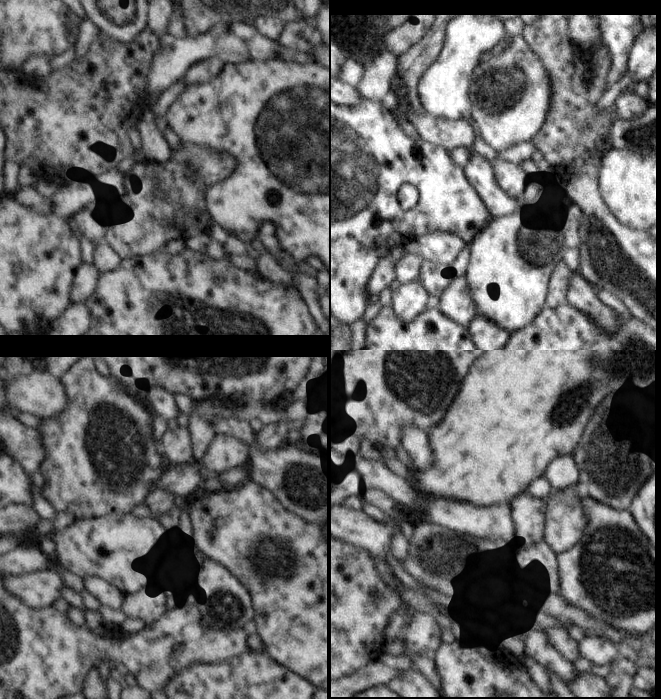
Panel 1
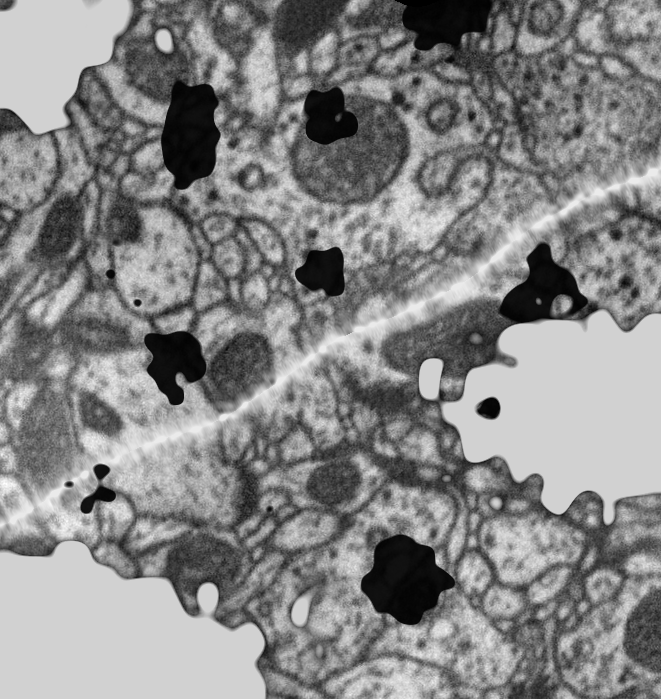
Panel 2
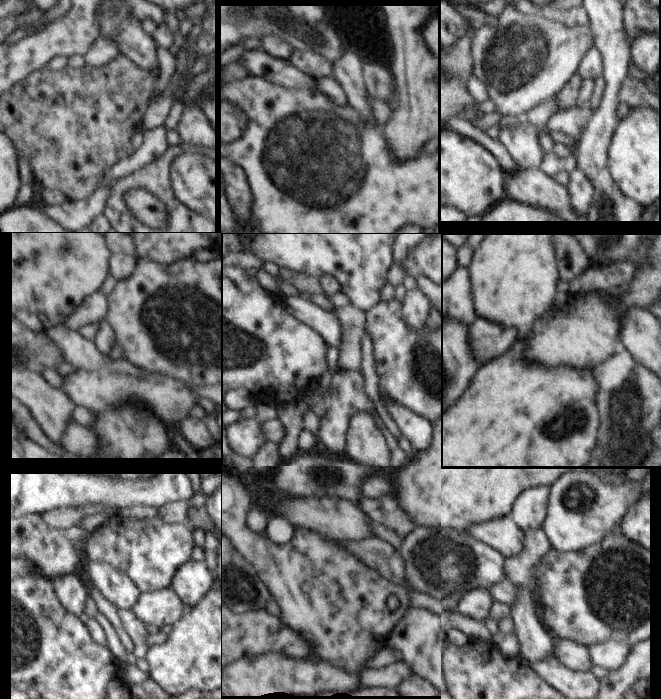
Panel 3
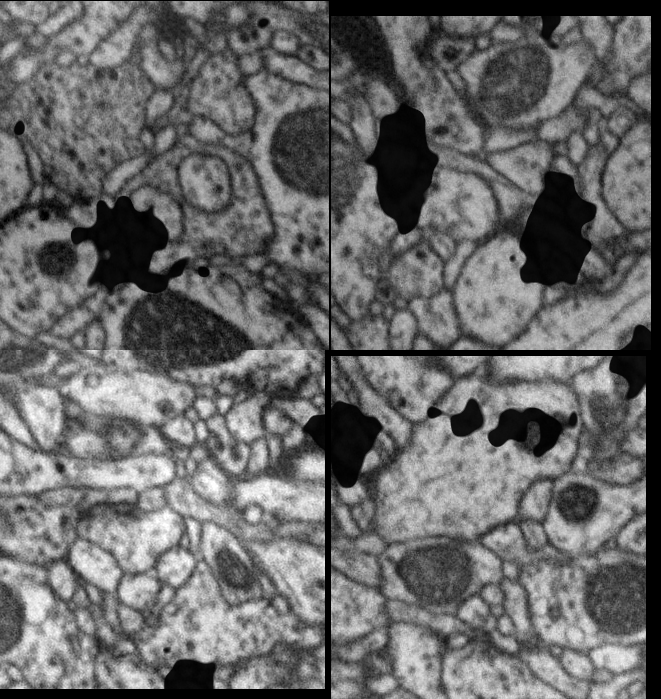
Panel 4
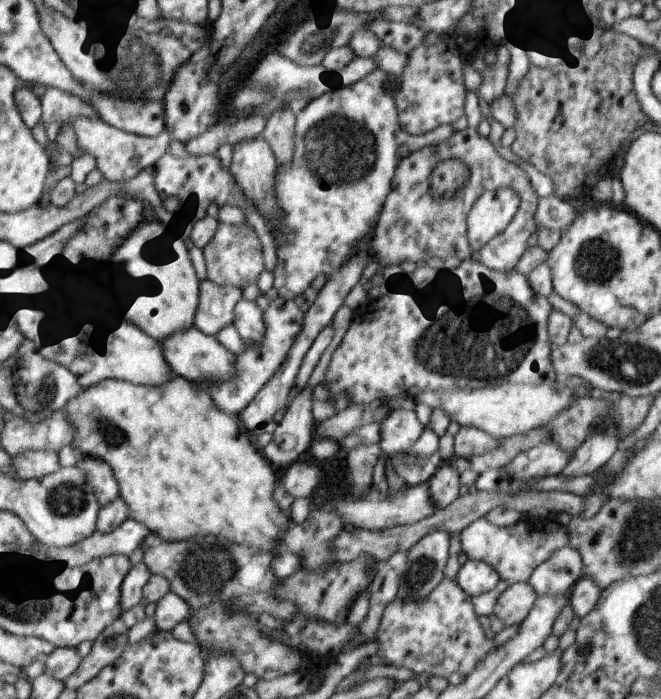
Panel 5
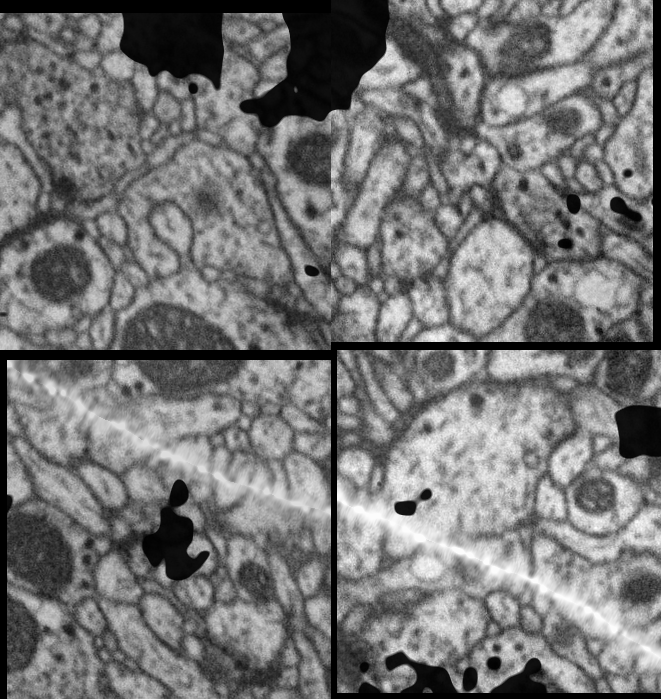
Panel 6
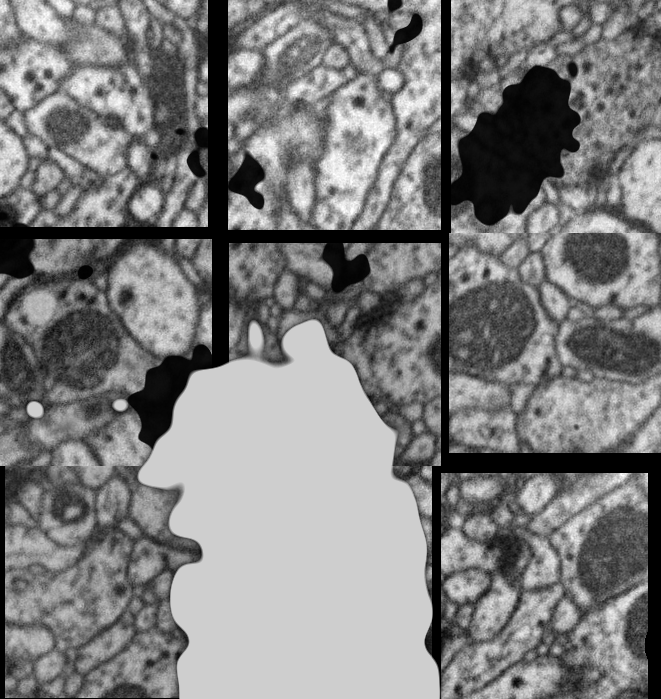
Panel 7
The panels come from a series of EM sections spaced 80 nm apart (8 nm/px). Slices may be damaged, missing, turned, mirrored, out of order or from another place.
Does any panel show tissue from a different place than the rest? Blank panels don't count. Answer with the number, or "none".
none

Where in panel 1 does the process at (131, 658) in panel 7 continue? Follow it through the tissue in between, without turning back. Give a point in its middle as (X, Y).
(473, 677)

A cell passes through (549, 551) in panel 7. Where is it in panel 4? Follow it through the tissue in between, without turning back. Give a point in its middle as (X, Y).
(96, 566)

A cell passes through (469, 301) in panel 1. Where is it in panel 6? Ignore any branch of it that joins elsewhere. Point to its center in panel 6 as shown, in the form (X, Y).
(429, 299)

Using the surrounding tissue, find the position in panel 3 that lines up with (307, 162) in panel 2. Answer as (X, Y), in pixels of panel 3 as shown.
(356, 171)

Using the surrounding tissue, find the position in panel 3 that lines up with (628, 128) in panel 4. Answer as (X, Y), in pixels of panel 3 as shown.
(635, 101)

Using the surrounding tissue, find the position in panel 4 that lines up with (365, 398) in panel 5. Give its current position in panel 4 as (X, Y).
(289, 388)

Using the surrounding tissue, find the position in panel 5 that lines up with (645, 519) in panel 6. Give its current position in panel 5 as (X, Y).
(15, 528)

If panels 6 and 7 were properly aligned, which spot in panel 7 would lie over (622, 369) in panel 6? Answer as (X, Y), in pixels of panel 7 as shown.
(30, 384)

